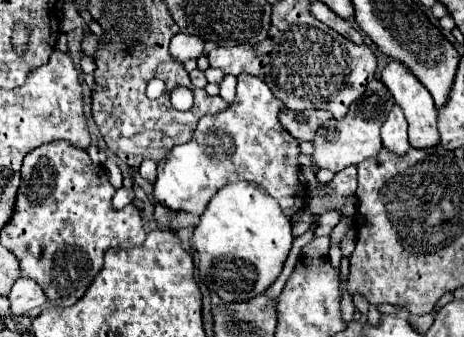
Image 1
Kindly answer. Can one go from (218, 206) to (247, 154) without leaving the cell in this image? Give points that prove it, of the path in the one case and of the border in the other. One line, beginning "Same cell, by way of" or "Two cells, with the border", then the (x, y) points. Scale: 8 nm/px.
Two cells, with the border (200, 216), (205, 212), (209, 201), (223, 187), (231, 185), (231, 183), (238, 183), (239, 181), (248, 181), (260, 185), (279, 202), (281, 207)

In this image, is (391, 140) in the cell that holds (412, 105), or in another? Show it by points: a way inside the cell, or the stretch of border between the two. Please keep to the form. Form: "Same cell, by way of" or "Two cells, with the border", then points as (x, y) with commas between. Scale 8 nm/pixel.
Two cells, with the border (395, 103), (399, 105), (399, 107), (401, 107), (403, 113), (405, 114), (408, 123), (408, 136), (410, 146)

